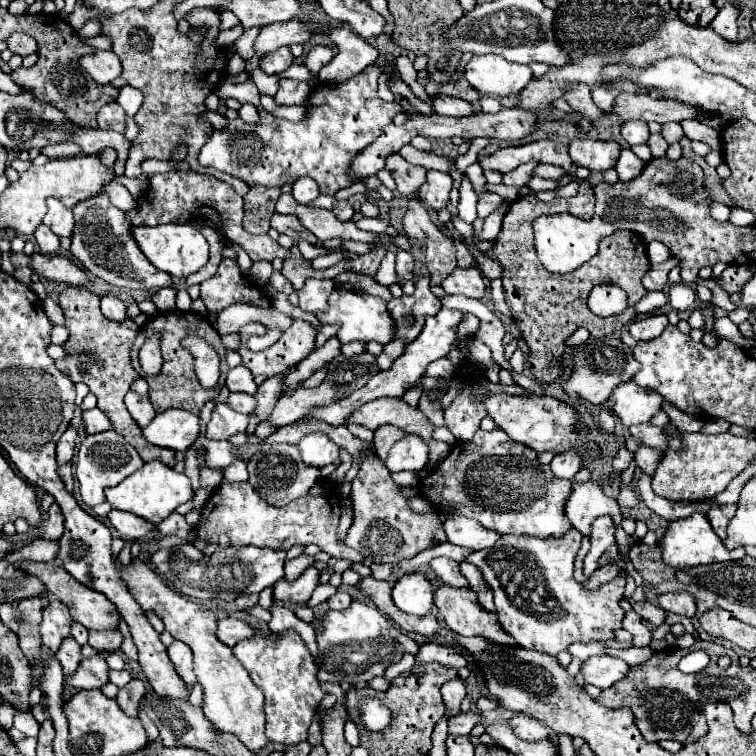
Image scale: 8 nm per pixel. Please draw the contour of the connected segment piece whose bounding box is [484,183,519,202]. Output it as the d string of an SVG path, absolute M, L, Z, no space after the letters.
M486 183L486 186L484 186L484 188L486 191L494 192L500 195L503 199L507 199L511 202L519 198L518 194L519 188L514 186L506 186L504 184L492 185Z

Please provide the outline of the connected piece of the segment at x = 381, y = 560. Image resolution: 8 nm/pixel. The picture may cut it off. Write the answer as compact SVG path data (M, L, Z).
M378 454L362 456L358 464L358 476L352 482L350 500L354 522L344 542L376 564L396 564L400 560L416 556L424 548L446 542L446 532L442 520L438 518L438 512L416 514L408 504L410 498L402 494L402 486L392 480L390 470L384 466Z

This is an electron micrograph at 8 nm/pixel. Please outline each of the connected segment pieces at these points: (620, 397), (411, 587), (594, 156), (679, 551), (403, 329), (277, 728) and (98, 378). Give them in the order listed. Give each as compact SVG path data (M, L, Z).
M622 382L614 388L608 398L608 408L622 420L624 426L648 422L654 414L660 412L662 396L652 390L642 390L638 384Z
M420 572L402 576L392 588L392 600L406 614L426 616L434 612L432 586Z
M576 138L568 146L570 158L576 166L584 166L588 170L608 170L614 168L618 162L620 146L612 142L602 140L590 140L590 138Z
M690 514L688 518L674 520L668 526L666 536L660 540L664 544L662 558L666 560L668 566L674 568L688 568L688 566L698 566L698 564L714 564L714 562L726 562L726 560L742 560L746 556L744 548L738 550L728 550L724 542L714 534L708 518L704 514Z
M418 278L412 296L400 296L388 302L388 312L394 320L394 338L416 340L422 332L424 318L438 314L440 306L440 300L430 292L430 278Z
M258 628L254 638L248 638L246 642L238 642L238 646L234 646L232 652L248 670L254 684L264 690L266 736L272 742L294 746L298 742L308 740L308 726L326 692L318 684L316 678L318 666L310 656L308 648L304 646L302 638L294 630L284 630L278 634L278 638L274 638L272 634L274 632L266 628Z
M68 288L64 292L60 292L60 308L64 310L64 326L70 330L70 338L64 344L66 350L66 358L56 360L56 366L60 372L68 374L70 380L76 382L84 382L90 392L98 398L98 408L110 418L112 428L122 434L126 438L126 442L130 442L140 458L144 462L150 460L158 460L166 466L174 464L174 450L166 450L154 444L148 444L142 430L138 428L138 424L134 422L134 418L130 416L130 412L126 410L124 404L124 396L130 390L130 384L138 378L138 372L132 368L130 364L130 348L136 340L138 334L138 326L136 322L108 322L106 318L102 318L100 312L100 298L88 290L80 290L80 288Z

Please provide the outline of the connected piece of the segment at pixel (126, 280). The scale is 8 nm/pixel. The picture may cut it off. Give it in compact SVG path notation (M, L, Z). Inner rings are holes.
M106 192L96 194L94 198L86 198L86 202L78 202L78 206L72 208L76 228L72 232L72 248L70 252L84 264L84 268L92 274L96 274L100 280L118 286L118 288L138 288L144 290L144 286L170 286L170 274L156 270L150 260L142 254L138 248L138 242L134 242L134 236L130 234L132 224L128 222L124 210L118 210Z

